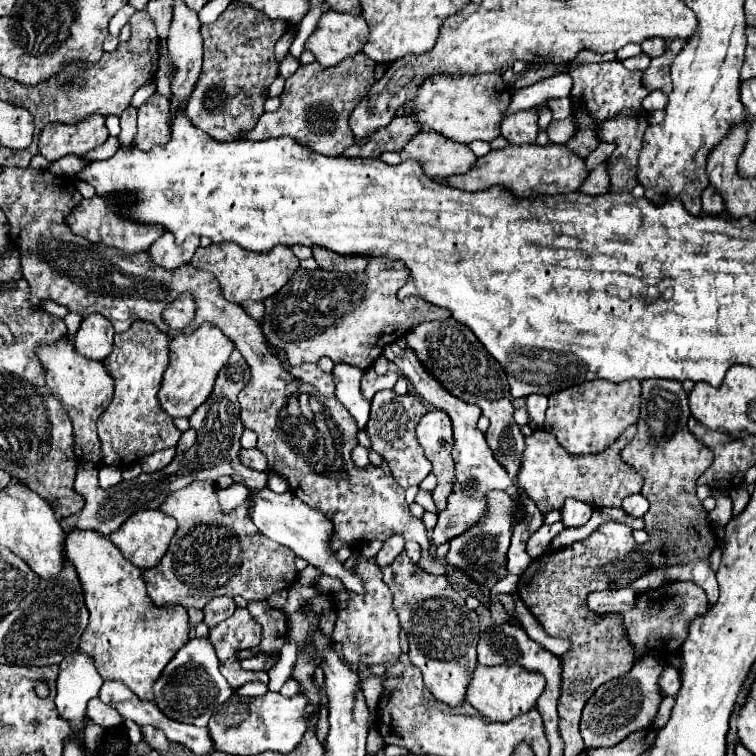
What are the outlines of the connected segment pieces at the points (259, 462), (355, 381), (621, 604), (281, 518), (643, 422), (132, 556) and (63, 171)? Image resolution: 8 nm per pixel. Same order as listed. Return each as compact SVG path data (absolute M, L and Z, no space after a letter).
M257 448L241 450L241 462L249 468L255 468L255 470L267 470L267 460Z
M345 362L335 364L333 378L335 378L335 396L337 400L349 410L349 414L357 420L359 428L365 428L369 420L369 402L359 392L359 382L363 378L365 370L357 366L349 366Z
M621 588L619 592L601 590L601 592L591 592L587 596L587 606L591 608L591 612L607 614L607 612L621 612L625 608L631 608L633 600L635 600L635 592L629 588Z
M261 488L261 490L249 490L249 516L253 524L259 528L259 532L265 534L267 538L291 548L297 556L317 566L323 574L343 580L343 586L347 590L363 592L361 578L357 578L353 570L345 570L343 564L335 560L335 552L329 550L329 536L331 536L333 524L321 512L309 508L305 502L301 502L291 492L275 494L271 488Z
M645 380L641 414L637 420L635 438L621 450L621 460L643 476L641 494L649 500L651 508L643 516L649 542L637 544L625 558L605 564L601 570L609 578L637 572L637 556L643 564L655 570L669 566L683 566L693 560L705 560L717 548L715 528L707 520L707 510L695 496L695 480L711 466L713 452L697 442L687 430L689 404L687 394L677 380Z
M139 510L133 516L129 516L129 520L125 520L125 524L113 532L109 536L109 540L121 550L121 554L133 562L137 568L145 570L145 568L153 568L159 564L159 560L163 558L163 554L169 548L169 542L173 538L177 530L177 522L173 522L171 516L165 516L161 510Z
M65 156L65 158L61 158L59 162L49 164L49 172L51 172L51 174L57 174L57 176L69 176L69 178L73 178L73 176L75 176L79 170L83 170L87 164L89 164L89 162L83 160L83 158L79 158L79 156Z

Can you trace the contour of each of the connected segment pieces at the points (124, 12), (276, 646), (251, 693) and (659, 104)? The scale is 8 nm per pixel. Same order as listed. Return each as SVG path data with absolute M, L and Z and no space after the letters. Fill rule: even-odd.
M129 4L123 6L123 8L111 18L111 22L109 22L108 26L109 34L111 34L111 36L117 36L119 30L129 22L129 18L131 18L135 12L137 12L137 10L135 10L133 6L129 6Z
M249 602L247 610L253 614L253 618L263 626L263 638L261 638L261 648L257 650L239 650L237 658L253 658L257 654L269 654L277 656L281 648L287 642L287 616L283 610L277 610L269 606L267 602Z
M254 681L245 684L241 688L235 690L235 694L242 696L242 697L255 697L261 696L268 692L268 686L265 683Z
M655 90L655 92L651 92L645 100L643 100L643 110L647 110L647 112L653 112L653 110L663 110L665 108L665 104L667 104L667 96L663 94L663 92L659 92L659 90Z

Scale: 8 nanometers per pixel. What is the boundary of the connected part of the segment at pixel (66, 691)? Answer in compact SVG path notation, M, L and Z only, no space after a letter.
M73 652L65 656L57 678L55 706L59 710L59 716L71 722L73 730L83 728L87 702L99 696L101 686L103 680L93 668L93 660L89 660L87 654Z

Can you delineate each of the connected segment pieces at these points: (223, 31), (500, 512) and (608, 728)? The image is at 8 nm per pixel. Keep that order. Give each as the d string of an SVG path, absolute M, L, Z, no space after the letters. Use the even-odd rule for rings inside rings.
M231 2L225 12L211 24L201 28L203 34L203 74L197 88L187 102L187 116L191 122L219 142L241 138L241 134L255 128L263 114L265 92L277 78L277 62L273 48L285 34L287 22L269 20L255 8Z
M503 490L487 492L485 504L487 504L487 510L485 510L483 518L477 524L473 524L471 528L467 528L461 536L455 536L453 540L449 540L449 552L445 556L449 566L465 572L475 584L481 586L483 592L491 590L501 578L505 578L509 574L507 550L509 550L509 540L511 540L511 534L513 534L513 528L517 522L517 514L519 514L517 502Z
M645 656L645 660L639 660L625 676L611 680L595 690L595 694L585 704L581 716L581 736L587 748L615 746L631 732L649 728L661 702L661 694L657 686L657 678L661 670L663 664L661 660L657 660L657 656Z

